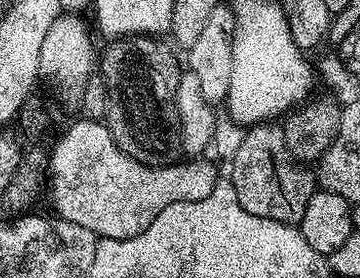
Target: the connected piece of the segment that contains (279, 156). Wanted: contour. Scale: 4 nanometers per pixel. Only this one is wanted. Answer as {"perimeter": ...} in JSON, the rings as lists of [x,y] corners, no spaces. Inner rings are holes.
{"perimeter":[[[272,121],[258,122],[244,133],[233,154],[233,171],[227,174],[235,188],[235,196],[239,196],[239,204],[243,204],[251,216],[297,226],[315,189],[314,171],[292,158],[280,125]]]}

